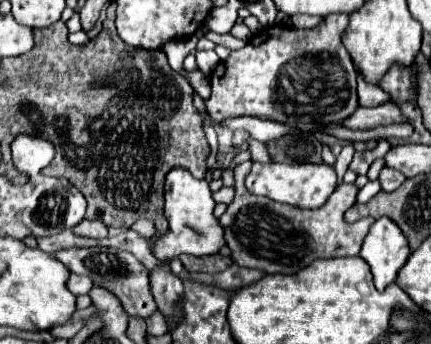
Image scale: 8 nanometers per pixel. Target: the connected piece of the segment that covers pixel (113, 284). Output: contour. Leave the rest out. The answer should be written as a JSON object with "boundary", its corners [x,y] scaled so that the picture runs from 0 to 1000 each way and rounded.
{"boundary":[[[165,718],[165,724],[137,724],[128,735],[128,753],[151,765],[174,799],[202,799],[216,811],[216,828],[248,834],[253,846],[267,846],[276,858],[290,904],[327,922],[346,922],[364,887],[355,875],[355,858],[346,846],[346,788],[336,770],[327,770],[304,735],[262,724],[262,718]]]}

